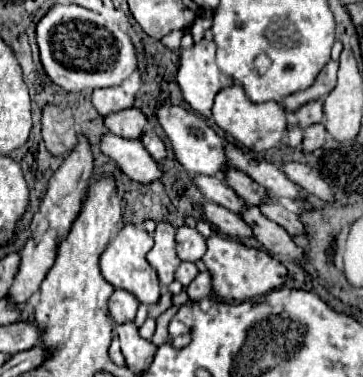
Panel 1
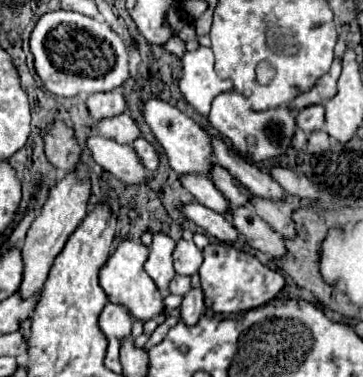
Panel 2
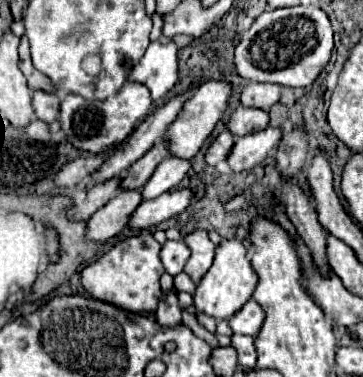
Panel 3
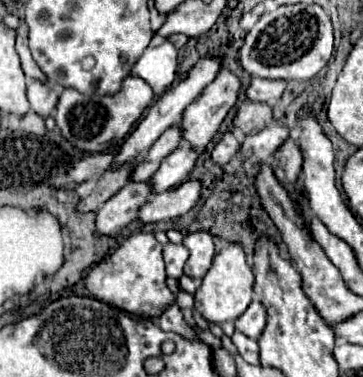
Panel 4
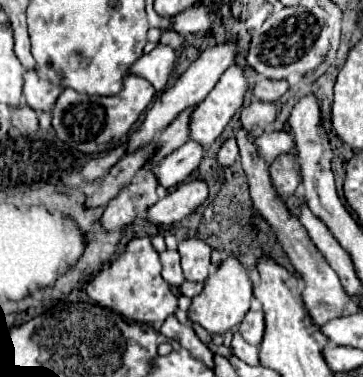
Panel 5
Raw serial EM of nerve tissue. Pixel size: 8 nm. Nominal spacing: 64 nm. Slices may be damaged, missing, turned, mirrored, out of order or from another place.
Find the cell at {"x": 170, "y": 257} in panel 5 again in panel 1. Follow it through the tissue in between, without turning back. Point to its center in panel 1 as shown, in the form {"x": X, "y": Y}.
{"x": 190, "y": 246}

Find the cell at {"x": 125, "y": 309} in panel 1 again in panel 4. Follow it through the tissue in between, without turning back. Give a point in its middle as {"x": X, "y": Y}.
{"x": 252, "y": 325}

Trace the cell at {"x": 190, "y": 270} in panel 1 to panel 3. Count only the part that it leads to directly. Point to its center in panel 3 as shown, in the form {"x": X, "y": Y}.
{"x": 183, "y": 284}

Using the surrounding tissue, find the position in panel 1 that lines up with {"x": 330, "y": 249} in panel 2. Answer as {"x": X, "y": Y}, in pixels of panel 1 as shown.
{"x": 333, "y": 241}

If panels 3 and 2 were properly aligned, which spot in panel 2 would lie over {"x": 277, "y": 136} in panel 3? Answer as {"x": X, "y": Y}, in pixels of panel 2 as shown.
{"x": 83, "y": 143}

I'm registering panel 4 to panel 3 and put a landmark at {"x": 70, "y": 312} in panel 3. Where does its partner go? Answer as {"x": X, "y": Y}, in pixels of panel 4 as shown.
{"x": 71, "y": 310}

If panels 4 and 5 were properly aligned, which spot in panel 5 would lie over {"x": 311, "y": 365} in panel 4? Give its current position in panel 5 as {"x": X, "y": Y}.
{"x": 310, "y": 368}

